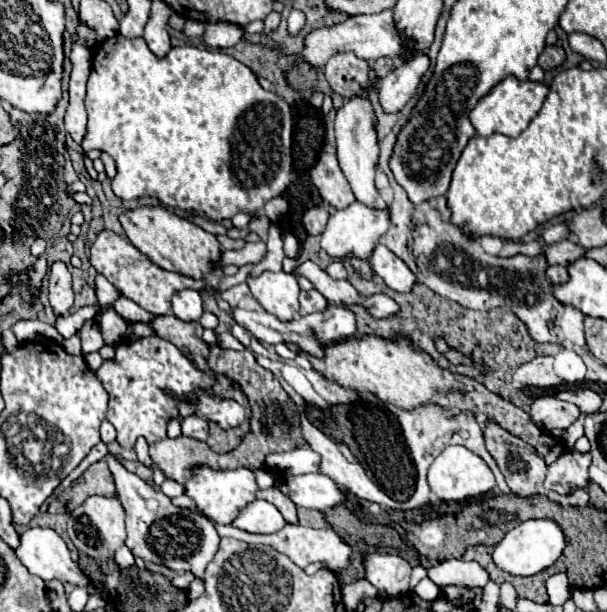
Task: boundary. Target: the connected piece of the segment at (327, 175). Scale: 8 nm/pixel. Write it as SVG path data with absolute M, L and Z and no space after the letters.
M323 152L319 156L317 164L311 170L311 182L321 198L335 208L345 208L347 204L351 204L351 200L355 200L335 154Z

